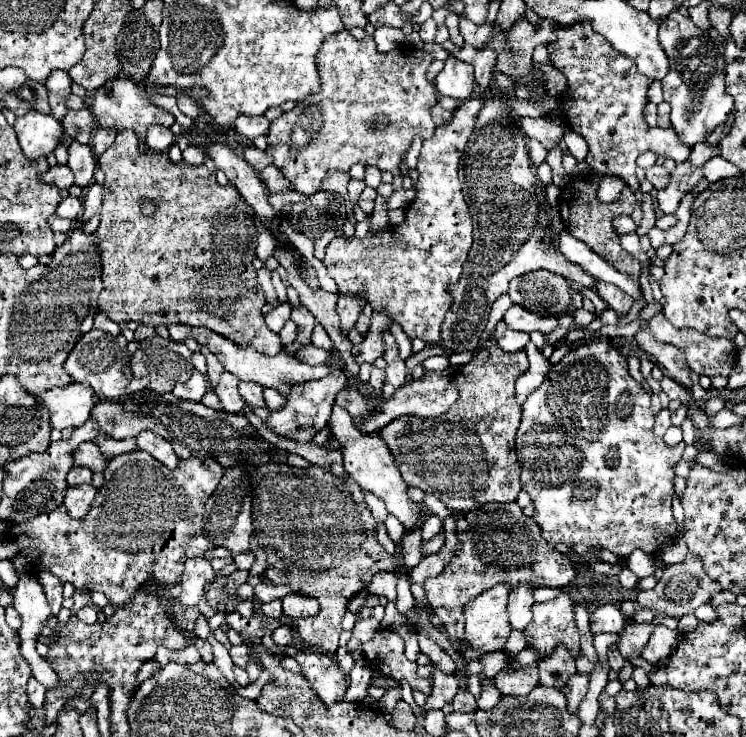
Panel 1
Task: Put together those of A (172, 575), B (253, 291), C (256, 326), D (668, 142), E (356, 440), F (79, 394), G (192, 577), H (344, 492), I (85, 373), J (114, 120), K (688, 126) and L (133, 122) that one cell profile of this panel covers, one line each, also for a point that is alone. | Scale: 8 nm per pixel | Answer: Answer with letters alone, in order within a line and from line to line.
A
B C
D
E
F
G
H
I
J L
K

